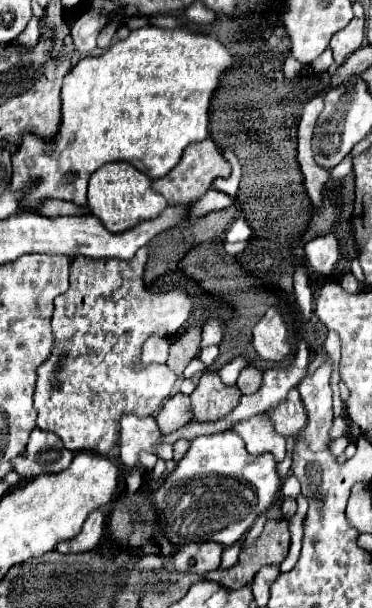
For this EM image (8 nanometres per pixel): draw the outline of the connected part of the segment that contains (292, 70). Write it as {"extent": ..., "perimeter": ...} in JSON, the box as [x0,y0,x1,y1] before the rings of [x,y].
{"extent":[284,55,302,83],"perimeter":[[[290,55],[290,57],[286,59],[286,63],[284,63],[284,77],[286,77],[286,83],[292,81],[294,77],[298,77],[300,69],[302,69],[302,65],[298,63],[298,59],[294,59],[294,57]]]}

